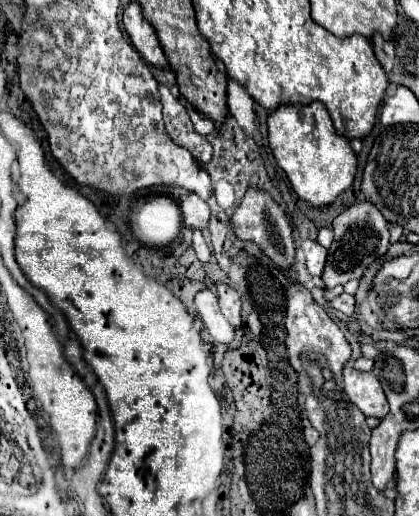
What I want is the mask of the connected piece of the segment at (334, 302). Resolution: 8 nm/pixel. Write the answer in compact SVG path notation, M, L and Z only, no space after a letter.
M341 293L339 297L331 299L329 305L331 305L333 309L337 309L337 311L343 311L345 315L355 315L355 299L353 299L353 295L349 295L349 293Z

